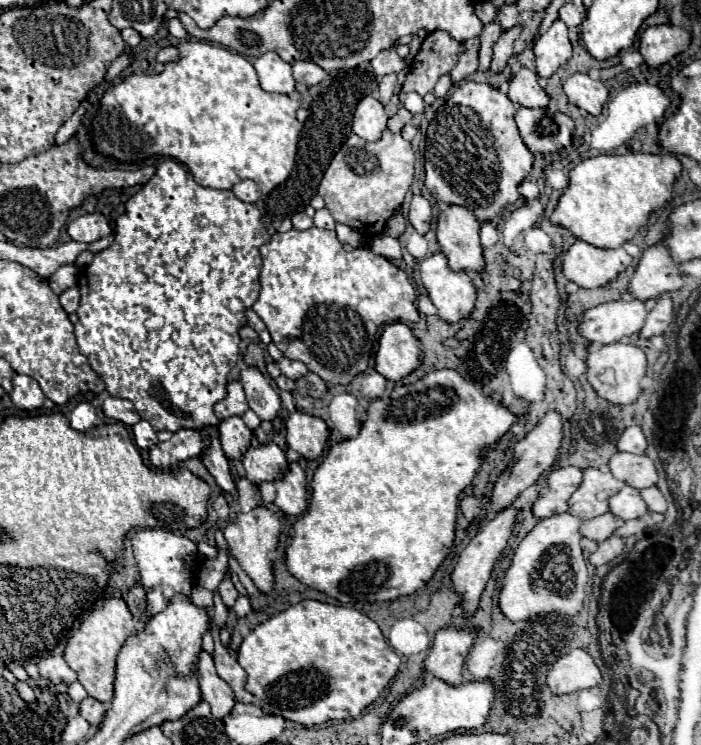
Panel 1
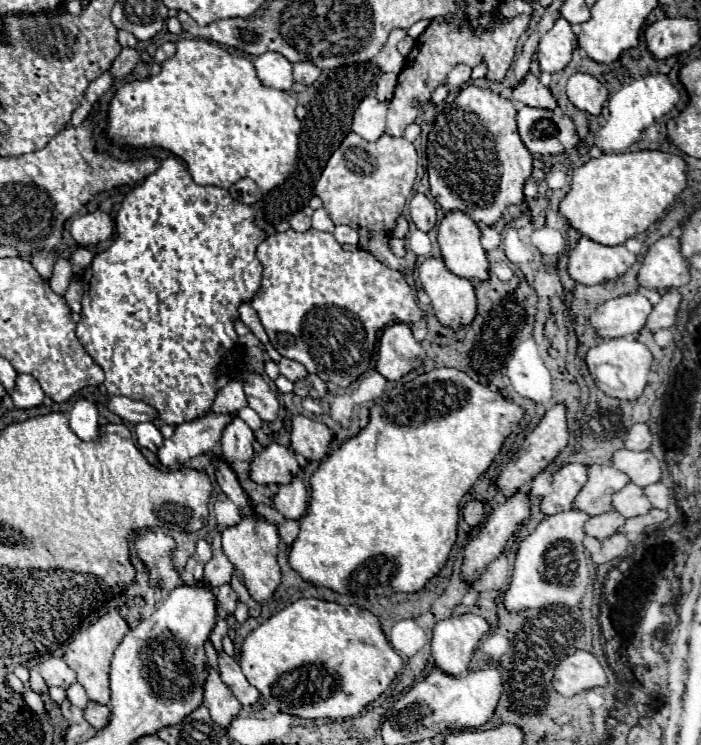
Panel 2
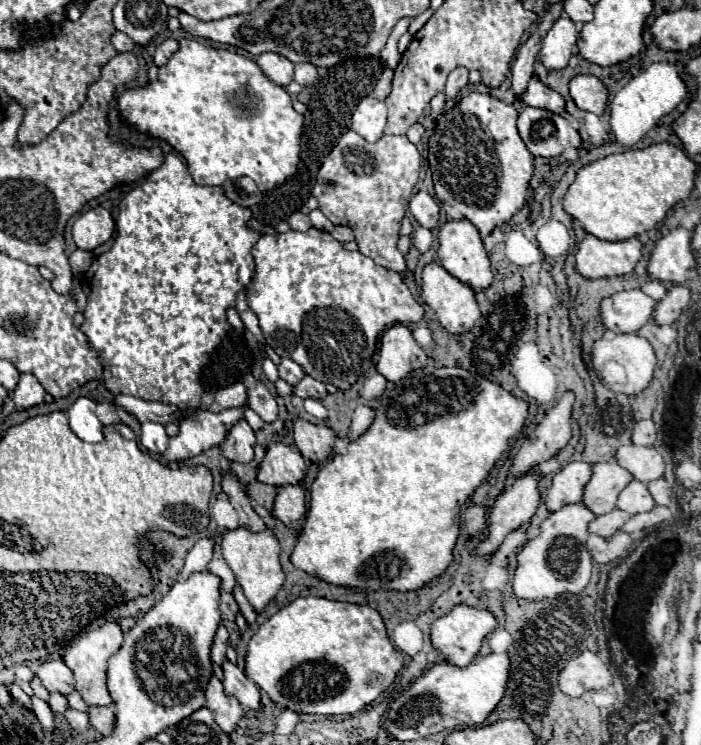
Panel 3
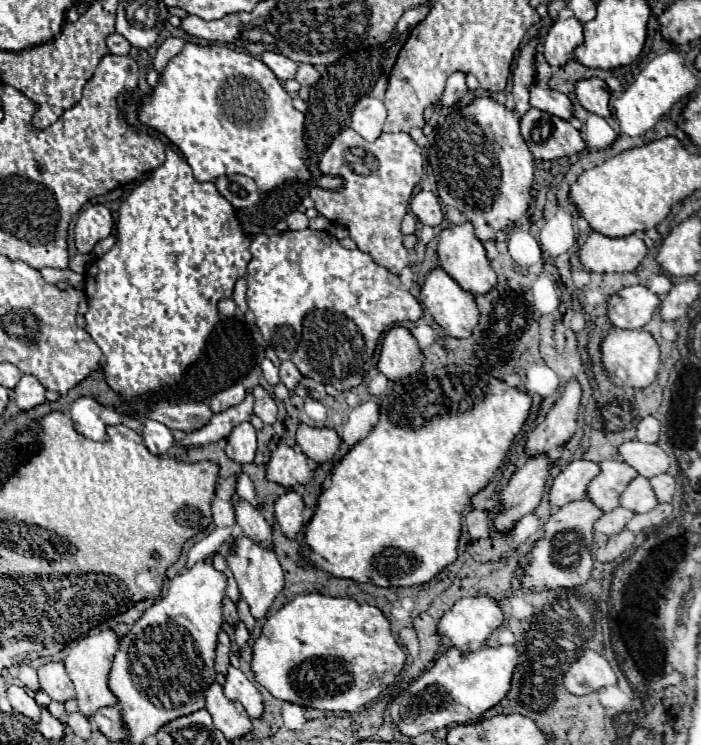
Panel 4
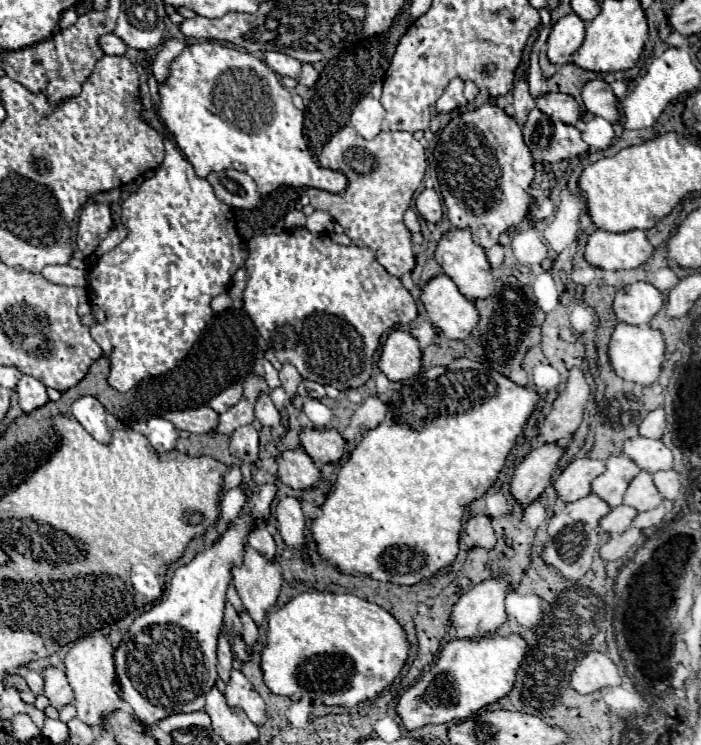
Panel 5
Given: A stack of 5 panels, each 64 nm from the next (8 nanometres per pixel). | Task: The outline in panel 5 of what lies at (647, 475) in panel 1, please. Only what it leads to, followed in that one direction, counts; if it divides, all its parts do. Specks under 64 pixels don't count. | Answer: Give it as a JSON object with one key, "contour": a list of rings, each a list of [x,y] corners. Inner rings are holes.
{"contour":[[[640,436],[630,438],[624,442],[622,454],[648,474],[672,468],[672,452],[660,440],[648,440]]]}

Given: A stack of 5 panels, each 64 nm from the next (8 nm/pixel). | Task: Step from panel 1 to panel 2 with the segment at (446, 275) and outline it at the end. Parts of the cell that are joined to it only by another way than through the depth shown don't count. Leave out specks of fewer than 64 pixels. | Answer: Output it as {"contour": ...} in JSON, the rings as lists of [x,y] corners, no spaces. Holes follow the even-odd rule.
{"contour":[[[442,258],[424,260],[418,272],[440,324],[456,328],[472,322],[472,316],[476,316],[476,294],[470,280],[452,274]]]}

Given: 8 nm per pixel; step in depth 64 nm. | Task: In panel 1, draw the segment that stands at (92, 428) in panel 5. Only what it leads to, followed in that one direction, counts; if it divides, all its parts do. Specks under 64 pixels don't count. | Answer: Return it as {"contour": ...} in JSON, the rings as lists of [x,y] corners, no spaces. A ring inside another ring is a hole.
{"contour":[[[88,402],[78,404],[70,414],[70,426],[78,432],[86,432],[96,424],[96,408]]]}

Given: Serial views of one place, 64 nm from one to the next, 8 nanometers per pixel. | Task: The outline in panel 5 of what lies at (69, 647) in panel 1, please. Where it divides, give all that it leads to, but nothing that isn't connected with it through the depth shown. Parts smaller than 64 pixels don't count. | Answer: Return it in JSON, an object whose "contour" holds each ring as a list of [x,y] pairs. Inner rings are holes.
{"contour":[[[84,636],[76,640],[64,658],[64,666],[68,682],[72,684],[76,696],[74,706],[82,722],[94,726],[100,722],[102,712],[112,712],[120,708],[122,700],[118,694],[116,672],[114,672],[114,646],[110,644],[108,636]]]}

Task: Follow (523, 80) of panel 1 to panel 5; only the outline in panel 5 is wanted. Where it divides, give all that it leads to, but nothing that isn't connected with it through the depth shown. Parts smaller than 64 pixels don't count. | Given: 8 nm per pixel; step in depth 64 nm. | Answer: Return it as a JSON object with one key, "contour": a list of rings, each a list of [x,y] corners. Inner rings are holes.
{"contour":[[[546,92],[534,98],[534,102],[536,102],[536,108],[540,108],[546,116],[552,116],[552,120],[560,120],[564,124],[576,124],[580,120],[578,104],[568,94]]]}

